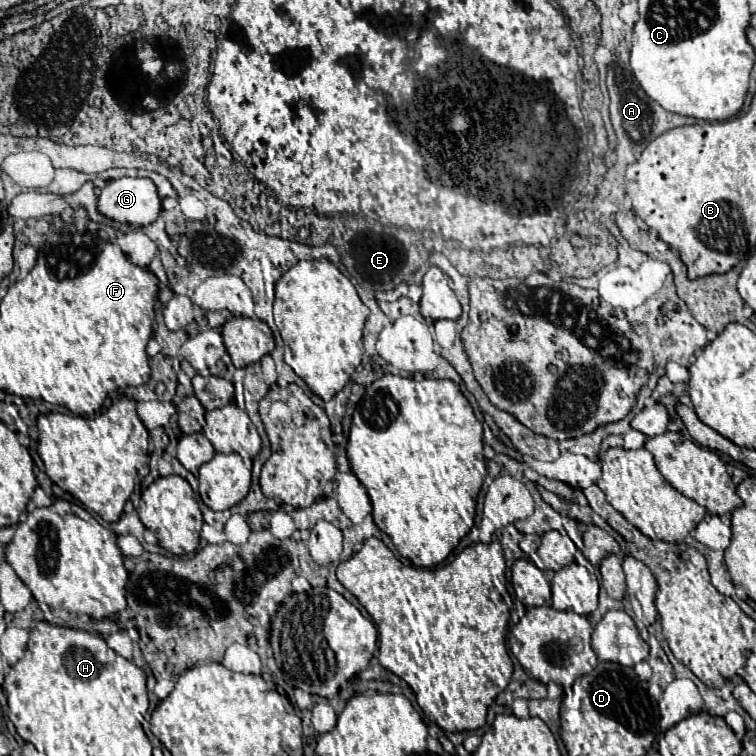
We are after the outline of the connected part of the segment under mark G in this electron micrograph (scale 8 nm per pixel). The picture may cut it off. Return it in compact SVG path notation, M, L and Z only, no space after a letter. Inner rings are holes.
M121 177L99 193L99 211L109 219L145 227L161 213L161 197L149 177Z

